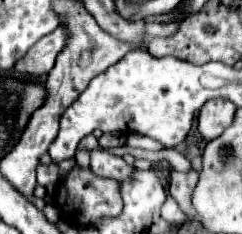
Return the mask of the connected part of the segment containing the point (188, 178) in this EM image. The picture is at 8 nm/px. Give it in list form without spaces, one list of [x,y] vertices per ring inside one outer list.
[[[190,168],[188,172],[170,170],[170,196],[178,202],[178,206],[188,214],[188,218],[194,218],[194,210],[190,210],[190,190],[198,182],[198,172]]]

